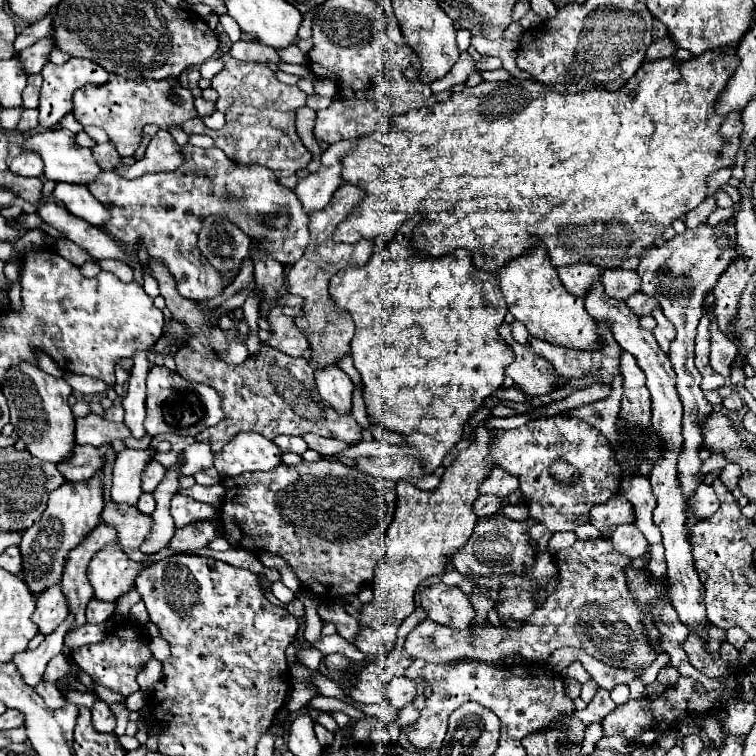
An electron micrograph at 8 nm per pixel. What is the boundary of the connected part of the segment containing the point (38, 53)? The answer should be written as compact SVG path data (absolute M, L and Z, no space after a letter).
M45 37L41 41L37 41L35 45L27 47L25 51L19 53L19 61L23 63L23 69L27 75L31 73L39 73L43 69L43 65L47 63L47 57L49 57L49 51L53 49L53 39L51 37Z

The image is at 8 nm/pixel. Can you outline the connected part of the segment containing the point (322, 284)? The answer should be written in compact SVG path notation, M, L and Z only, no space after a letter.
M343 183L331 203L327 205L327 209L321 209L319 213L311 213L309 217L309 245L305 247L303 257L289 269L287 273L287 293L299 295L303 297L303 305L301 305L301 315L295 317L295 325L307 335L309 341L309 349L313 351L313 363L315 369L325 369L331 365L337 365L339 359L343 355L349 353L349 341L353 337L353 325L351 325L351 317L347 317L345 313L339 313L333 305L331 305L331 297L327 293L327 285L329 279L341 271L343 267L353 267L355 265L355 243L353 245L345 245L339 243L335 245L331 241L331 235L335 231L335 227L343 221L343 217L347 217L347 213L363 199L363 191L359 187L347 185Z

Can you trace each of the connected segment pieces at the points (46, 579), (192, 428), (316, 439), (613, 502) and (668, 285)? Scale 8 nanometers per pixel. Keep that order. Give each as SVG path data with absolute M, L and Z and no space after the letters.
M103 473L85 483L67 483L55 489L55 493L51 493L49 497L47 509L41 515L41 521L33 529L27 529L23 533L19 543L19 551L23 557L21 577L27 583L33 597L43 593L51 585L61 583L69 551L79 547L83 539L101 523L101 511L103 511L101 475Z
M151 367L147 377L147 417L145 431L155 437L161 433L177 433L177 435L197 435L203 429L217 425L223 419L223 411L219 405L219 395L207 385L189 385L183 377L173 375L167 367Z
M303 435L303 439L307 441L307 447L317 451L319 455L339 455L341 451L345 451L349 445L339 441L339 439L327 439L327 437L319 437L319 435Z
M613 495L607 503L595 505L595 509L591 509L591 525L601 531L625 523L635 523L635 511L623 495Z
M707 223L699 225L699 229L687 229L681 235L675 235L671 241L663 241L657 247L645 249L637 267L637 275L641 279L641 291L649 297L655 297L667 315L667 319L675 325L677 337L671 343L671 365L677 375L677 393L685 409L699 409L699 413L707 413L713 409L701 391L701 375L693 365L693 347L699 319L703 317L703 297L715 287L721 273L727 269L735 249L727 249L725 239L721 239L717 227L709 227Z

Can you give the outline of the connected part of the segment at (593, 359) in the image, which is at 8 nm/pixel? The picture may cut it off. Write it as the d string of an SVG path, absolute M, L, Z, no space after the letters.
M599 327L599 335L603 335L603 339L607 341L607 349L603 349L603 353L563 349L539 339L531 339L531 347L553 365L557 375L565 379L593 377L593 373L597 373L601 385L611 385L613 377L621 375L619 359L623 351L619 349L619 345L615 345L615 339L611 337L611 331L607 327Z

